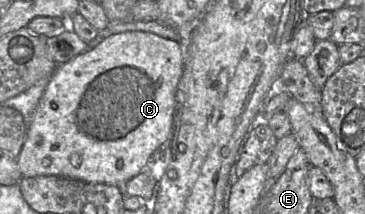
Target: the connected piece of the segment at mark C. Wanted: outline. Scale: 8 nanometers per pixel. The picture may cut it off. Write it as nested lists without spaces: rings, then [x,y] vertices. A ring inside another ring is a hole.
[[[125,31],[104,38],[95,47],[72,58],[66,63],[58,64],[39,101],[31,122],[27,126],[27,136],[19,155],[16,157],[22,177],[54,175],[72,178],[87,183],[104,183],[122,186],[136,176],[151,160],[151,155],[162,144],[170,141],[176,107],[176,91],[183,73],[185,48],[180,42],[162,38],[156,34],[143,31]]]

